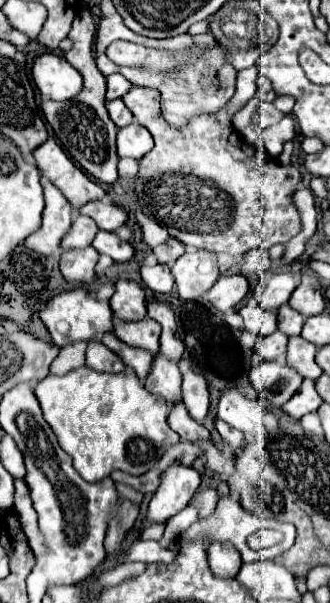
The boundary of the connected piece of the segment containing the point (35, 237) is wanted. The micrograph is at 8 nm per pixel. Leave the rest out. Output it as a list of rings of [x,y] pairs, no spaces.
[[[42,178],[42,188],[46,198],[42,226],[26,238],[24,246],[42,256],[56,256],[60,254],[60,240],[66,236],[72,224],[72,206],[48,178]]]

